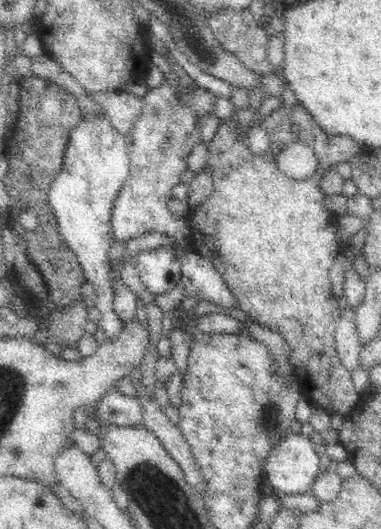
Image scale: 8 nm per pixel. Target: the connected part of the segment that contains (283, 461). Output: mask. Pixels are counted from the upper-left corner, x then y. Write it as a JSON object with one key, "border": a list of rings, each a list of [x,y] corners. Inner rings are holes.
{"border":[[[287,434],[281,438],[277,448],[271,452],[269,462],[265,466],[267,481],[271,483],[275,494],[285,494],[285,496],[303,496],[311,491],[313,484],[317,482],[321,469],[321,459],[315,449],[315,443],[310,437],[300,434]]]}

